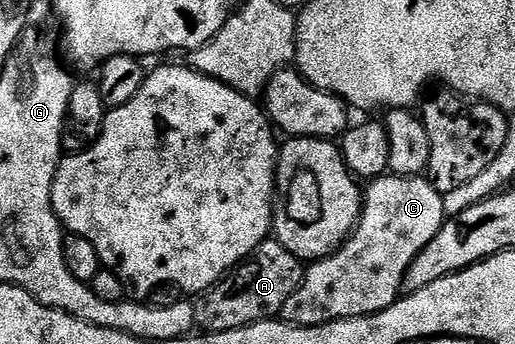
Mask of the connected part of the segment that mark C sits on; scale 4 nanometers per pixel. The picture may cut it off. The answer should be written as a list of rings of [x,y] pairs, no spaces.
[[[391,109],[385,113],[382,120],[386,129],[389,144],[389,171],[392,174],[380,176],[371,181],[363,193],[362,215],[351,237],[342,247],[322,260],[315,260],[306,269],[306,276],[302,284],[284,302],[280,316],[285,323],[296,328],[315,328],[321,324],[331,324],[337,320],[355,320],[361,316],[376,316],[388,306],[400,299],[402,279],[408,266],[417,258],[424,248],[439,233],[446,221],[443,210],[443,195],[438,193],[433,184],[422,178],[408,178],[422,171],[430,165],[431,148],[428,146],[426,128],[419,117],[411,115],[407,109]]]

